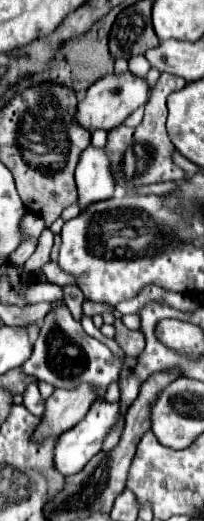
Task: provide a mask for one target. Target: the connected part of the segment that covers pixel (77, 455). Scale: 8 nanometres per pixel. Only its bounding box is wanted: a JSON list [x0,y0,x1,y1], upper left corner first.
[55,400,121,476]

